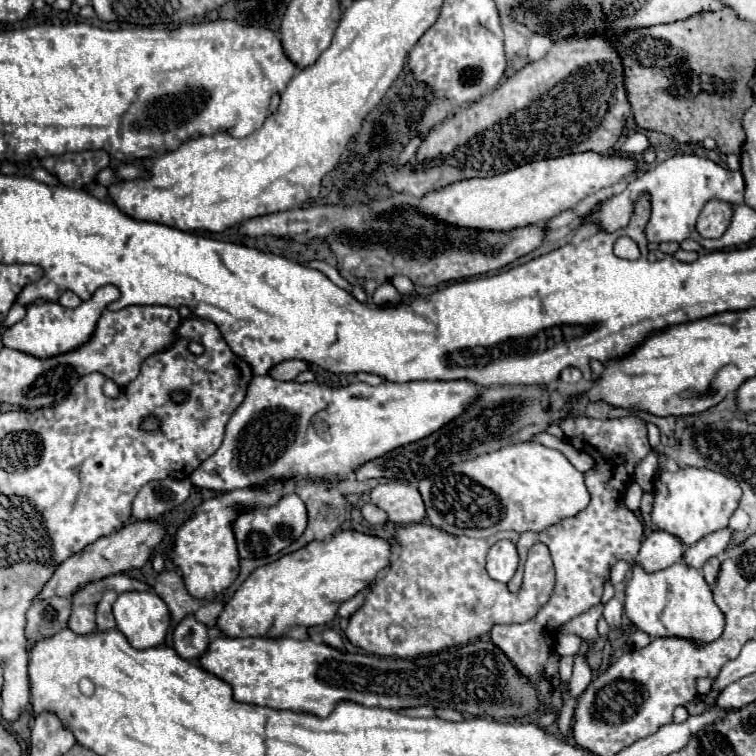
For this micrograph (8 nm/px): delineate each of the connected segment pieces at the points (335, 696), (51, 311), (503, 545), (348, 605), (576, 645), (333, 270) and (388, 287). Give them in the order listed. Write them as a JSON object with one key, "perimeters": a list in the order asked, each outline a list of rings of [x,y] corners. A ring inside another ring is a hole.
{"perimeters":[[[[216,637],[210,641],[206,653],[198,659],[200,667],[208,673],[220,677],[234,689],[234,699],[244,703],[256,703],[272,709],[290,709],[290,711],[306,711],[318,717],[328,717],[334,705],[342,699],[350,699],[354,703],[362,703],[368,707],[384,707],[384,709],[402,709],[402,707],[450,707],[456,711],[466,711],[474,717],[490,715],[494,719],[502,717],[522,717],[536,713],[542,705],[538,697],[538,689],[532,681],[518,675],[514,665],[506,661],[506,655],[492,645],[490,641],[474,641],[464,647],[446,649],[436,655],[416,657],[416,659],[394,659],[394,657],[376,657],[376,655],[360,655],[360,653],[342,653],[324,643],[316,643],[312,639],[292,639],[292,637]]],[[[104,285],[92,295],[92,299],[84,301],[76,309],[66,309],[58,303],[30,305],[26,311],[26,317],[20,323],[16,323],[4,331],[4,335],[2,335],[4,345],[10,349],[16,349],[16,351],[22,351],[26,355],[38,357],[38,359],[50,359],[50,357],[70,353],[70,351],[82,347],[92,337],[98,317],[102,315],[106,305],[118,297],[120,297],[120,291],[114,285]]],[[[502,539],[490,547],[486,559],[486,571],[492,579],[500,583],[508,583],[510,577],[514,575],[516,565],[518,565],[518,551],[512,541]]],[[[366,589],[366,591],[362,591],[362,593],[358,593],[354,599],[350,599],[350,601],[346,601],[346,603],[342,603],[342,605],[338,607],[338,615],[340,615],[340,617],[350,617],[350,615],[352,615],[360,605],[362,605],[362,601],[364,601],[366,593],[368,593],[368,589]]],[[[557,635],[555,652],[559,655],[576,655],[580,649],[580,637]]],[[[319,260],[309,261],[307,265],[323,272],[333,283],[346,291],[351,292],[352,285],[340,275],[337,268],[333,265],[327,263],[326,261]]],[[[382,283],[376,287],[374,295],[372,295],[372,301],[376,305],[384,305],[384,303],[394,303],[394,301],[400,301],[400,293],[394,289],[392,283]]]]}

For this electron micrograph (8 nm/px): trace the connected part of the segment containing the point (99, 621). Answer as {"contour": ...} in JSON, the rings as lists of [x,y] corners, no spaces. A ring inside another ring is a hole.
{"contour":[[[106,591],[96,607],[96,625],[98,629],[114,629],[116,627],[116,621],[114,621],[114,615],[112,615],[112,605],[116,601],[118,593],[116,591]]]}

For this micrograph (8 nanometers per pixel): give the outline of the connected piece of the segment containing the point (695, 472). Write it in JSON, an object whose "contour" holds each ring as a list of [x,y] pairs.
{"contour":[[[686,467],[676,471],[662,471],[654,481],[654,509],[652,523],[666,533],[682,537],[684,545],[694,545],[702,537],[724,529],[736,511],[742,497],[740,483],[734,477],[716,473],[712,469]]]}

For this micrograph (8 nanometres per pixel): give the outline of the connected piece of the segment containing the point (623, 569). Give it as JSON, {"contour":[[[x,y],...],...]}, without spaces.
{"contour":[[[618,561],[618,565],[614,565],[614,569],[610,571],[612,585],[618,585],[620,581],[624,581],[624,577],[626,577],[628,571],[630,571],[630,565],[626,561]]]}

